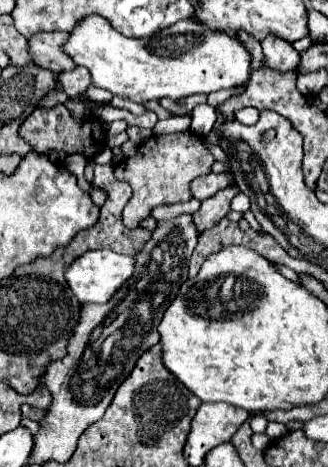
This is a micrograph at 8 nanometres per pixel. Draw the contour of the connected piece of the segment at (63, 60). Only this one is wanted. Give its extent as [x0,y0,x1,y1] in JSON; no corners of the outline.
[29,32,77,74]

